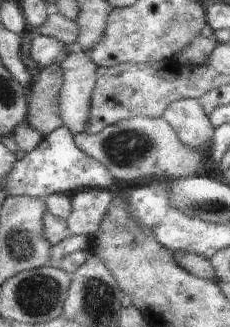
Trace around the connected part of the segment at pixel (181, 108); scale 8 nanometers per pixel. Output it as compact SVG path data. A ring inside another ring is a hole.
M181 98L171 102L163 112L163 117L178 133L180 140L190 148L202 151L202 156L210 158L214 127L202 108L200 100Z

